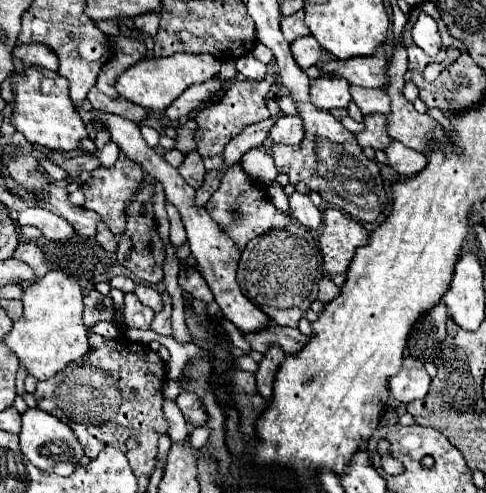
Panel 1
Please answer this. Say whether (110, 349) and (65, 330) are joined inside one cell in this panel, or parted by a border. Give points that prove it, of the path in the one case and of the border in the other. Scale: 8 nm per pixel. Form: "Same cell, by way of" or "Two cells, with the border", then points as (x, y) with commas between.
Two cells, with the border (39, 381), (48, 380), (48, 378), (55, 376), (60, 370), (63, 370), (70, 362), (84, 356), (88, 352), (87, 335), (90, 333)

